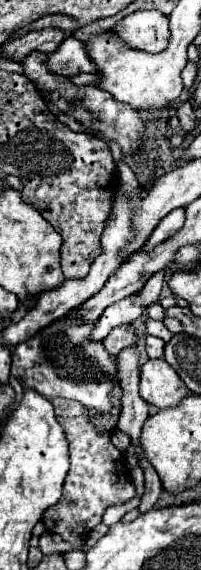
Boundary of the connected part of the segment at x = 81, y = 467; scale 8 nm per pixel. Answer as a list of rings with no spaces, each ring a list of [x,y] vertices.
[[[61,397],[51,399],[59,425],[63,425],[69,443],[69,473],[65,479],[63,495],[57,505],[49,507],[43,515],[47,531],[59,533],[63,541],[73,547],[81,547],[87,533],[97,527],[103,519],[103,511],[111,505],[129,501],[135,497],[135,487],[129,481],[125,455],[111,443],[111,433],[99,433],[87,419],[87,409],[75,401]]]

